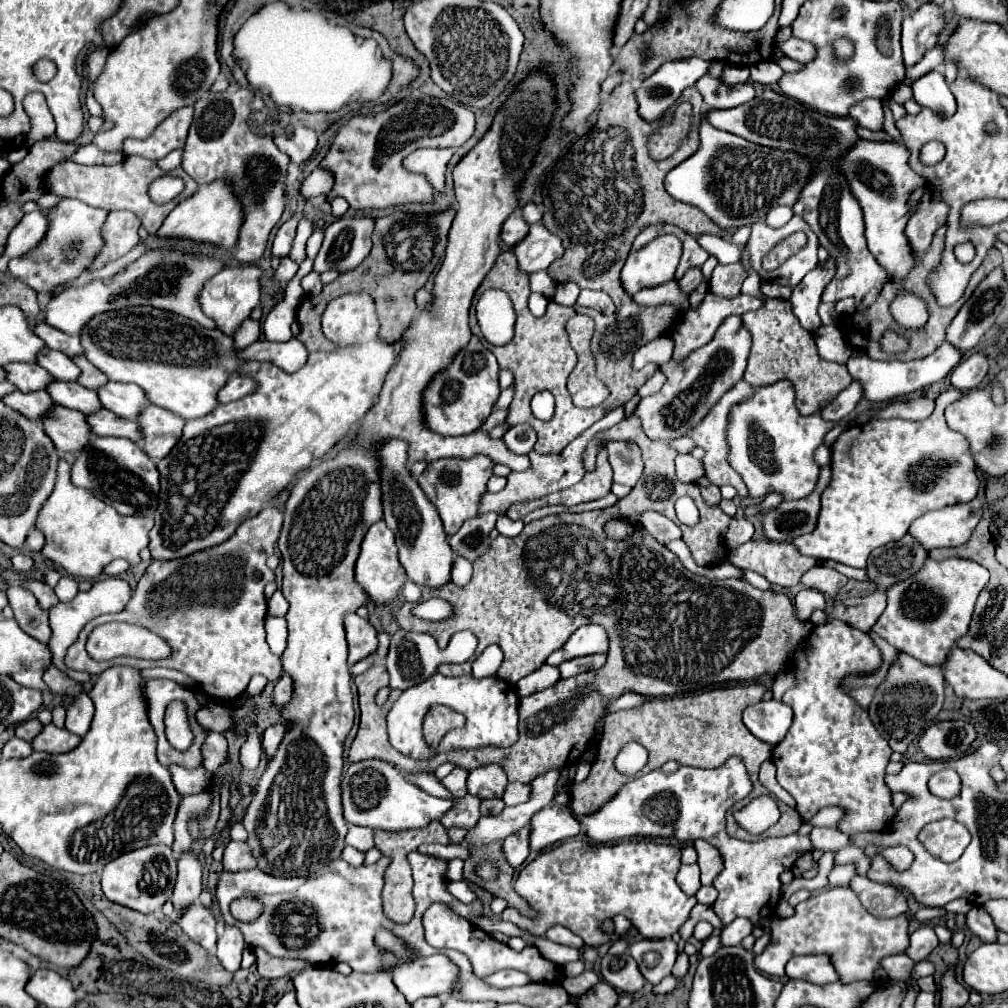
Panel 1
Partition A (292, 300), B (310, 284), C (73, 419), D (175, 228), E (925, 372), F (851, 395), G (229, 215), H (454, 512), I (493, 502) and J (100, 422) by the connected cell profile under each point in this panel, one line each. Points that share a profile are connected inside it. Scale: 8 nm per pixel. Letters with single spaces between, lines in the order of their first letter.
A
B
C
D G
E
F
H
I
J

